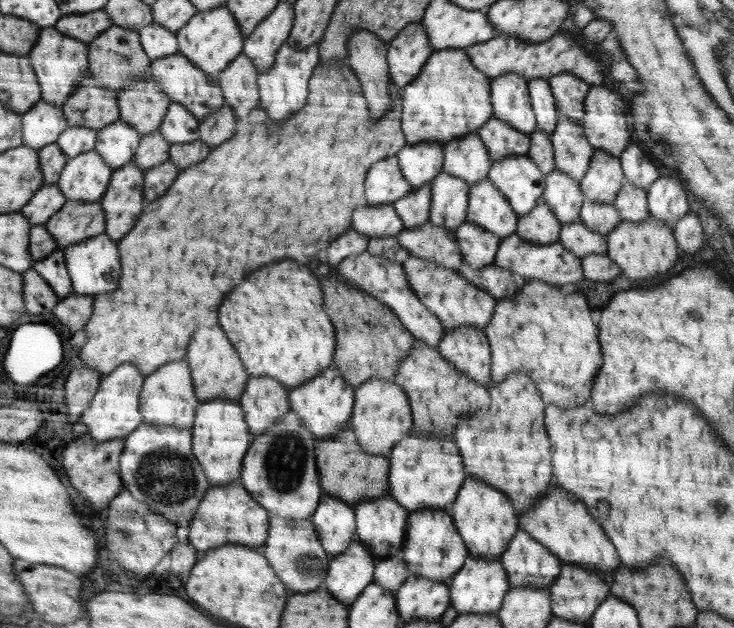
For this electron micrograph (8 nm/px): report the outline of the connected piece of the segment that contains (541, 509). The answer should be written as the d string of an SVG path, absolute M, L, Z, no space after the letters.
M555 483L549 490L552 492L547 492L548 496L544 496L544 500L540 500L532 512L520 513L520 530L535 537L544 548L550 549L552 554L566 564L570 563L570 566L578 566L612 580L621 566L621 560L604 530L590 518L586 506L574 494L560 490L560 486Z

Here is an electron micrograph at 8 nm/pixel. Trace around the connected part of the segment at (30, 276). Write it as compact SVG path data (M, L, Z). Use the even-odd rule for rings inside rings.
M34 269L24 271L24 300L26 312L36 319L52 319L59 298L52 287Z

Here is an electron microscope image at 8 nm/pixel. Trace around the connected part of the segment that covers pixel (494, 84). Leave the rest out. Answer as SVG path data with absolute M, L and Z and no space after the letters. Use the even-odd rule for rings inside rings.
M503 75L491 80L491 101L495 118L530 138L537 130L537 120L530 105L527 82L518 75Z

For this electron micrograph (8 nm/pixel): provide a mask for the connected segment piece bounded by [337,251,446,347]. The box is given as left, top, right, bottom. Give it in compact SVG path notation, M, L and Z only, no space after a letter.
M364 251L344 258L338 264L338 270L339 278L345 283L350 283L362 289L369 295L376 297L380 302L383 302L388 308L391 308L392 312L396 313L396 316L412 333L412 337L415 340L433 347L438 347L442 342L446 332L442 321L415 295L402 264L382 259L381 256L372 256L368 251Z

